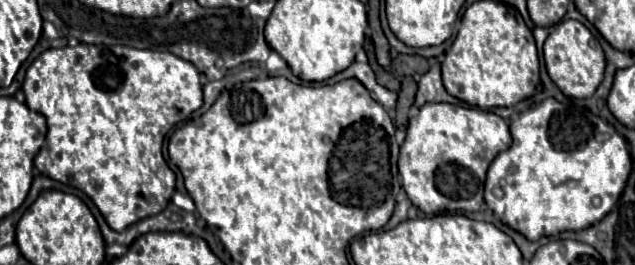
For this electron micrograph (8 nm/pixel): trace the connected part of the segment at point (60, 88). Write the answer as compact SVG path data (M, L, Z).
M79 43L77 47L61 47L61 49L49 49L43 51L33 65L27 69L25 81L23 81L23 93L25 93L25 103L29 109L45 115L47 119L47 137L45 137L45 145L41 147L41 151L35 157L35 167L39 169L39 173L73 185L77 189L81 189L85 195L89 195L93 199L93 203L97 205L97 209L101 211L101 215L105 217L105 221L109 223L109 227L115 227L115 231L123 231L123 227L129 227L131 223L137 223L139 219L151 217L161 213L167 203L171 201L173 195L173 187L175 187L175 173L169 169L169 165L163 159L163 139L165 135L183 121L187 121L193 111L197 111L203 105L203 85L201 85L201 73L197 71L197 67L185 59L179 59L173 53L163 53L163 51L149 51L149 49L135 49L129 45L115 45L115 47L103 47L103 45L87 45L87 43Z

